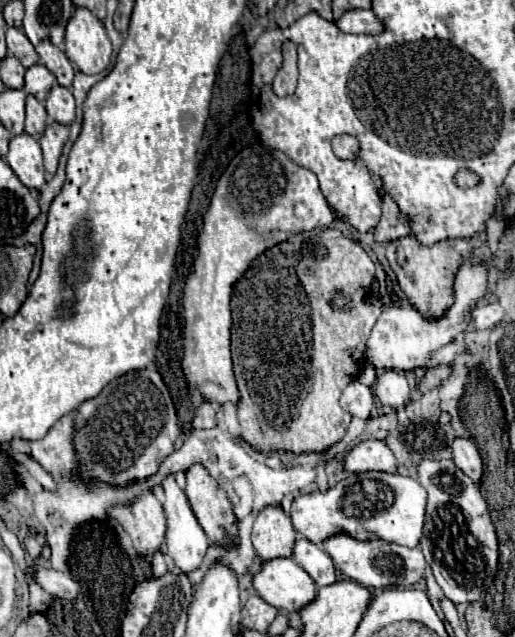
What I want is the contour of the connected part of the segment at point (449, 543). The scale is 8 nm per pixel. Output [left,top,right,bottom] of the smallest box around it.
[416,460,498,604]

